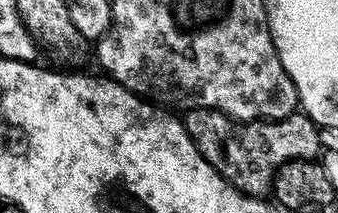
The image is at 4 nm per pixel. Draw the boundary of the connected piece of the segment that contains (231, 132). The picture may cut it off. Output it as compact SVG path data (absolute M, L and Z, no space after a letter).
M190 107L183 122L199 153L235 189L244 195L265 197L273 190L277 168L296 159L316 160L322 154L321 132L304 113L282 119L242 123L209 107Z

